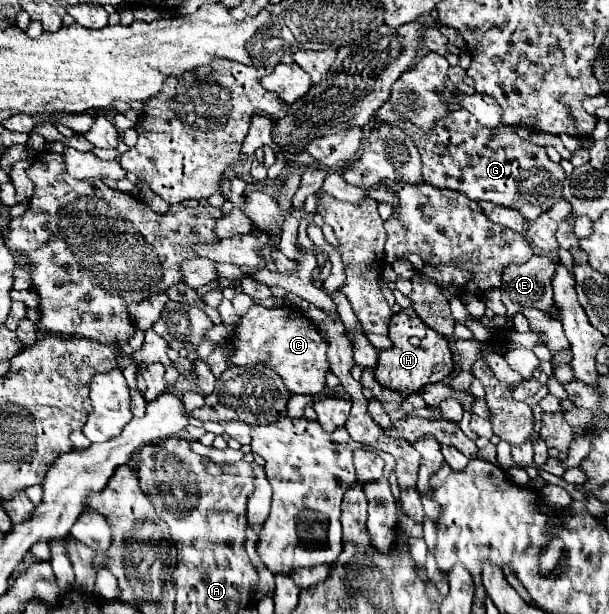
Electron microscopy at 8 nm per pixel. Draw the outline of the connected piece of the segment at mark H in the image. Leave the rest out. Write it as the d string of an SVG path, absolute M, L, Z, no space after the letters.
M405 308L399 314L391 316L389 340L393 342L393 346L387 350L379 350L379 360L375 366L375 378L381 386L399 390L401 394L409 396L413 392L419 392L419 388L429 382L441 382L453 370L447 338L429 328L411 308Z

